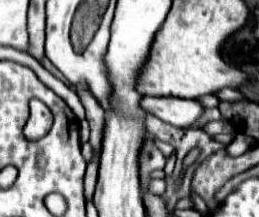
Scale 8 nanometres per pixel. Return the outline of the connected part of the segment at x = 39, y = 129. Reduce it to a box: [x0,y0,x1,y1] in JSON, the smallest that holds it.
[23,99,53,139]

